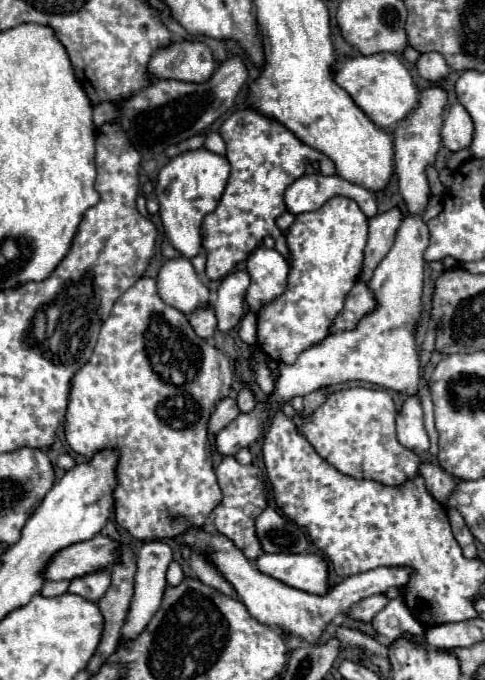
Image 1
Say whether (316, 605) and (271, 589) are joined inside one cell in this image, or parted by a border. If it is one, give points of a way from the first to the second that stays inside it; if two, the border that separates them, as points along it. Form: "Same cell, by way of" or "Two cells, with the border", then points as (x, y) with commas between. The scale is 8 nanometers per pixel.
Same cell, by way of (293, 599)

